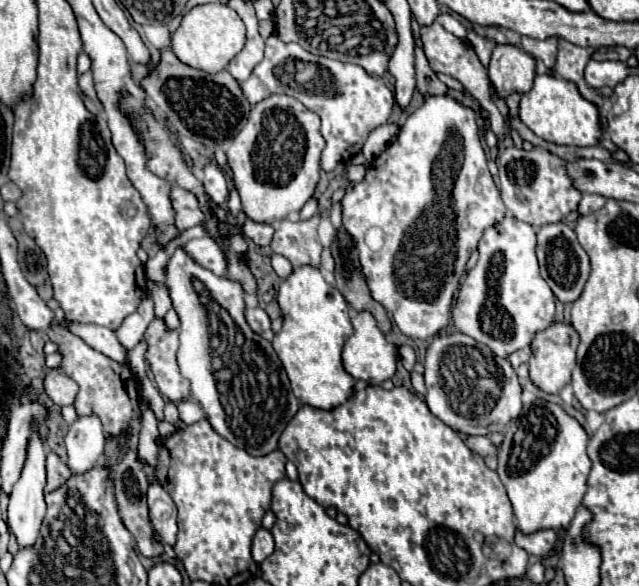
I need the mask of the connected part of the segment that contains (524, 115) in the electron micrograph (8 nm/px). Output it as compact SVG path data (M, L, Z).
M536 75L534 85L528 93L522 93L518 115L530 131L534 131L544 141L556 145L596 145L602 129L598 109L580 97L574 83L564 81L554 75Z

